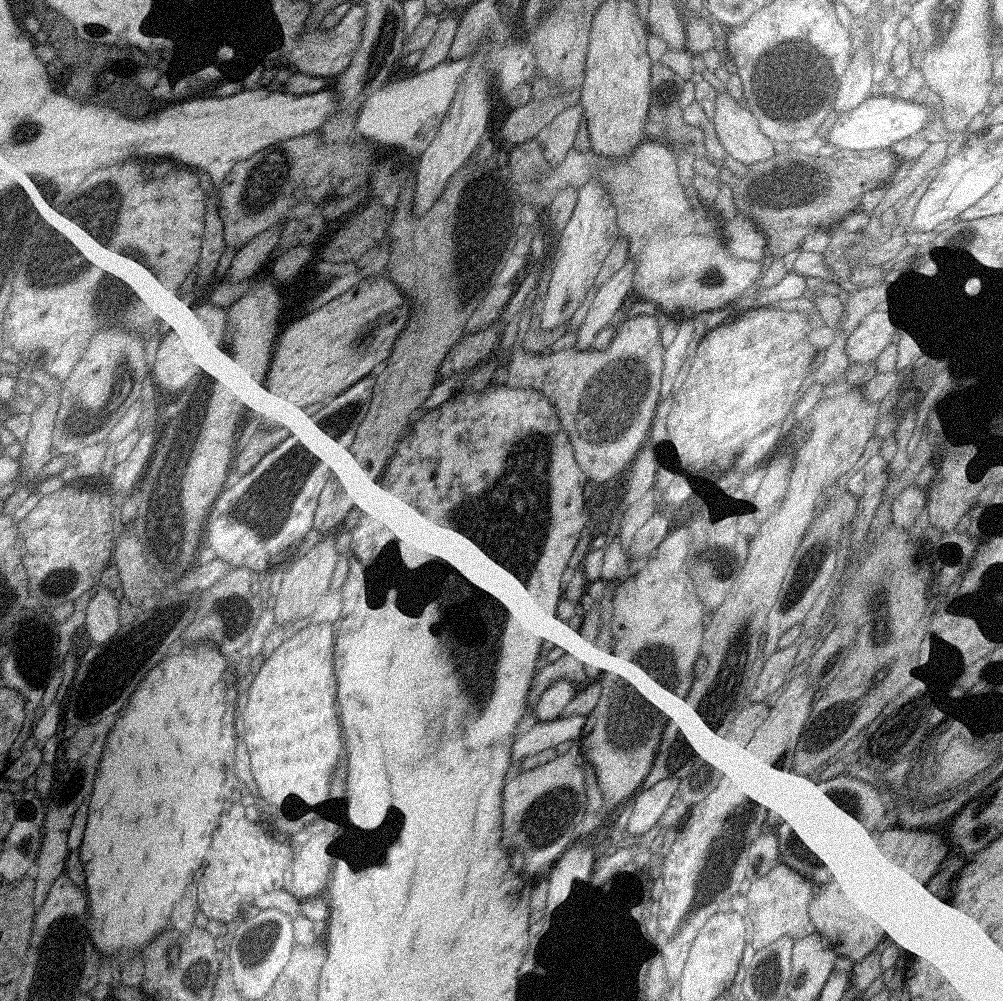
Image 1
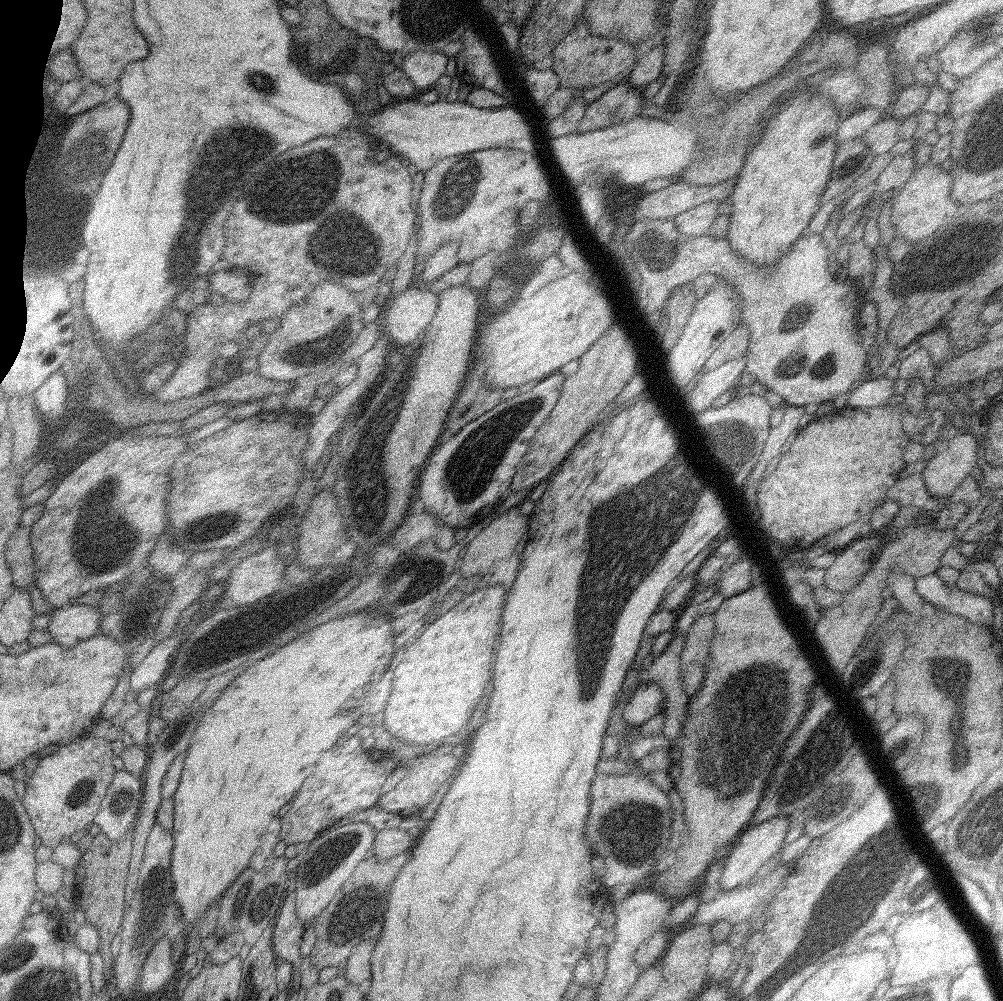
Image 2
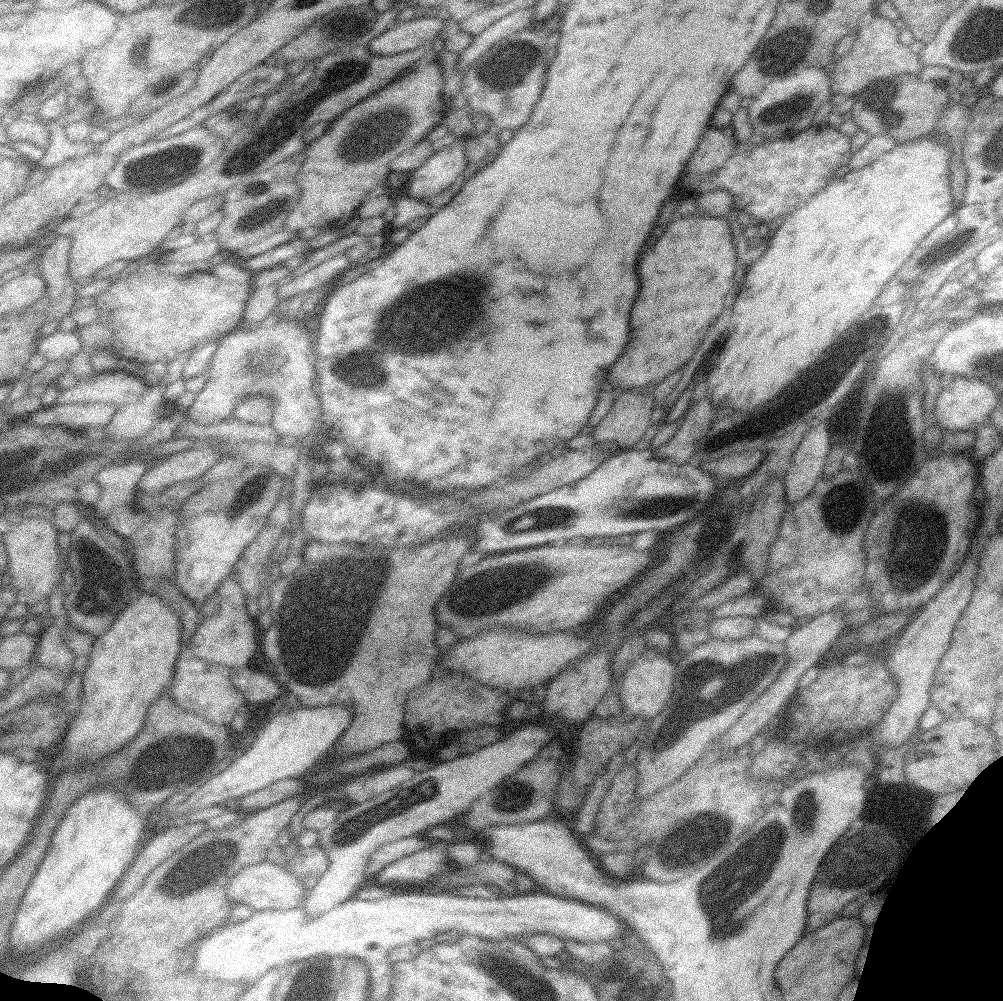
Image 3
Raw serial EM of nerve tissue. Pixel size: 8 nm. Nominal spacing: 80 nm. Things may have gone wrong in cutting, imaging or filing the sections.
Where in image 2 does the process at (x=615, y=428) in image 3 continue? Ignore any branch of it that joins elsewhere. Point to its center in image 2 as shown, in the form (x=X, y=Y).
(x=486, y=552)

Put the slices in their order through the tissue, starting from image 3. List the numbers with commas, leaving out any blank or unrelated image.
3, 1, 2

